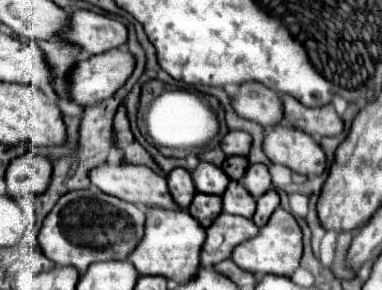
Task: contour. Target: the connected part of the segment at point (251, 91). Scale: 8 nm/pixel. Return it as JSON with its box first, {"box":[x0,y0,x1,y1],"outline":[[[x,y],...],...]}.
{"box":[233,83,283,129],"outline":[[[259,83],[241,85],[239,95],[233,97],[233,107],[237,115],[255,121],[265,129],[273,129],[283,121],[281,95]]]}

